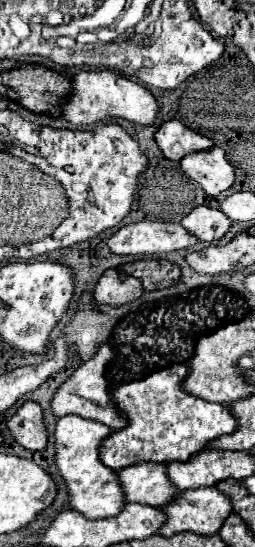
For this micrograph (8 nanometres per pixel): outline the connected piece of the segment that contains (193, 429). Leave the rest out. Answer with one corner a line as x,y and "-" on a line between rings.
178,364
154,372
140,382
130,382
112,390
118,410
128,418
128,426
102,444
102,464
120,470
140,462
188,462
194,454
206,450
212,440
236,432
236,418
228,406
194,398
182,388
188,370
186,364

